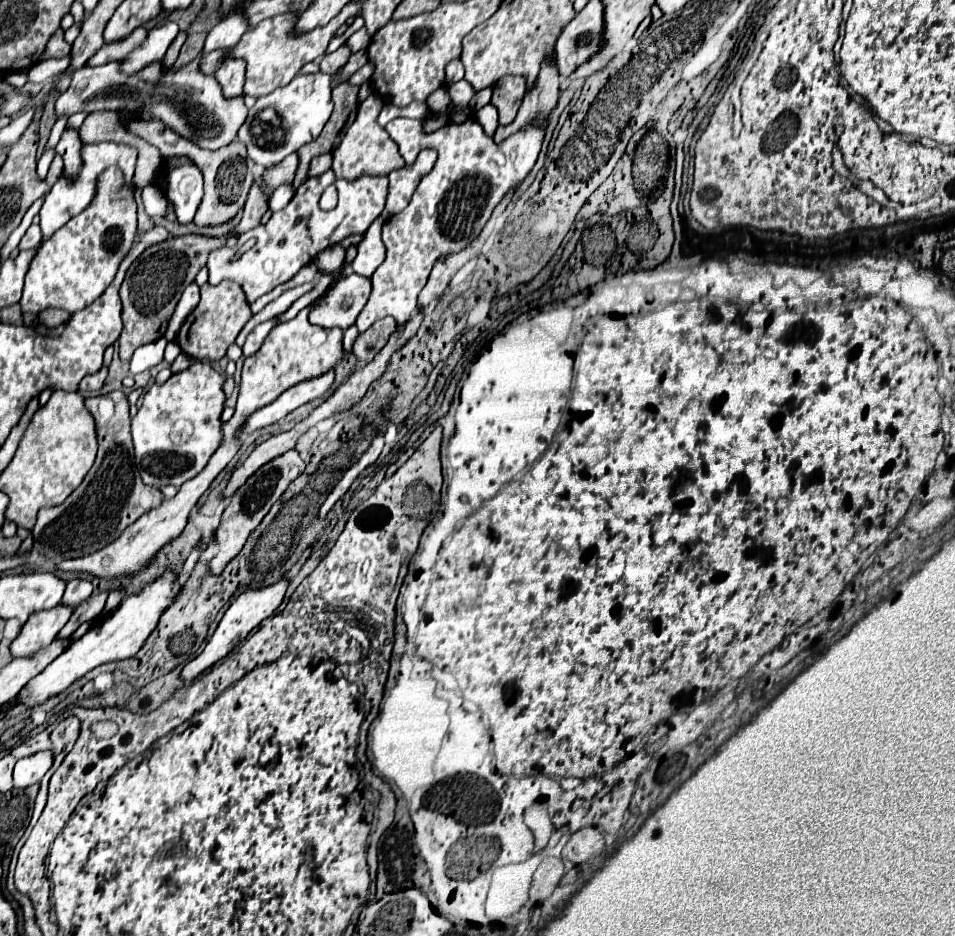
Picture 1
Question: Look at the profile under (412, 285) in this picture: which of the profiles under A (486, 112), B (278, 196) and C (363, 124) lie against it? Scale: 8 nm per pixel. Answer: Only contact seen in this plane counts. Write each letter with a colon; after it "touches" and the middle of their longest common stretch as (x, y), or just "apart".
A: touches (481, 125)
B: apart
C: touches (397, 146)

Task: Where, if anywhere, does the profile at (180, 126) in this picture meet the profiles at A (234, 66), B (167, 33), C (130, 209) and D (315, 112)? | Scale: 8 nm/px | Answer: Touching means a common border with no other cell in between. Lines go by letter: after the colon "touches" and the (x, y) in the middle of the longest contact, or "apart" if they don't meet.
A: touches (221, 89)
B: touches (155, 61)
C: apart
D: touches (242, 124)

